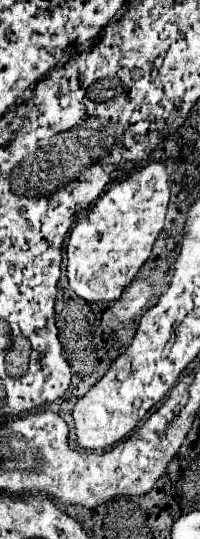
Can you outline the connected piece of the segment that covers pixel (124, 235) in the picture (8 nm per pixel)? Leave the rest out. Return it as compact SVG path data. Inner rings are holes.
M150 163L138 171L134 171L126 181L110 187L76 223L76 227L70 233L68 245L66 245L66 257L68 257L68 283L70 289L86 299L86 301L116 301L124 293L124 289L130 285L130 281L136 277L140 267L150 257L152 245L158 237L158 233L164 227L164 215L170 201L170 187L168 187L168 175L164 163Z

